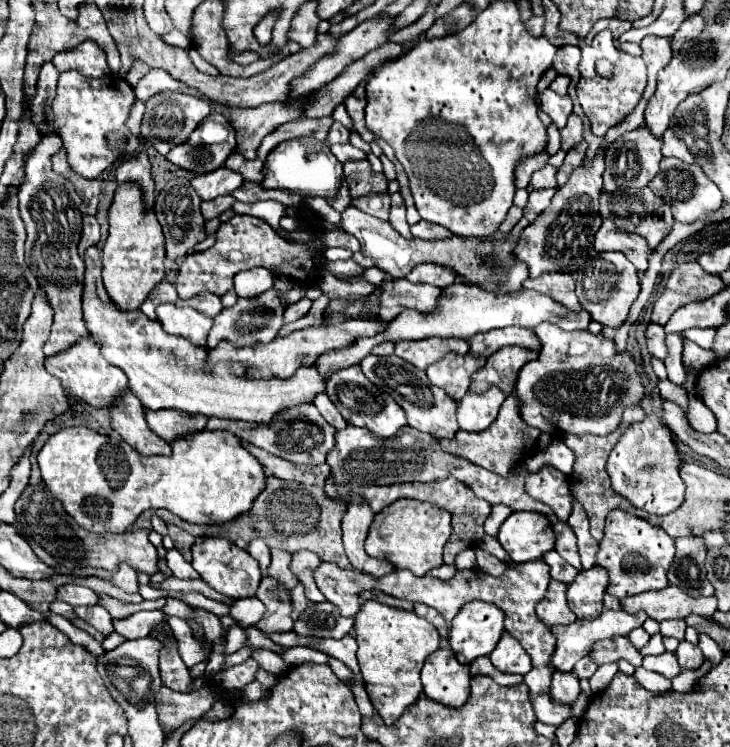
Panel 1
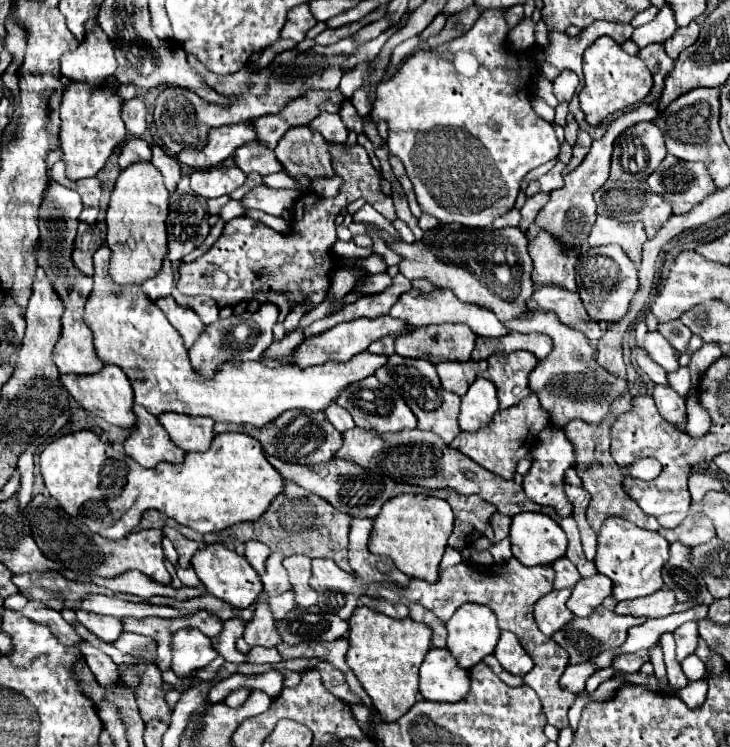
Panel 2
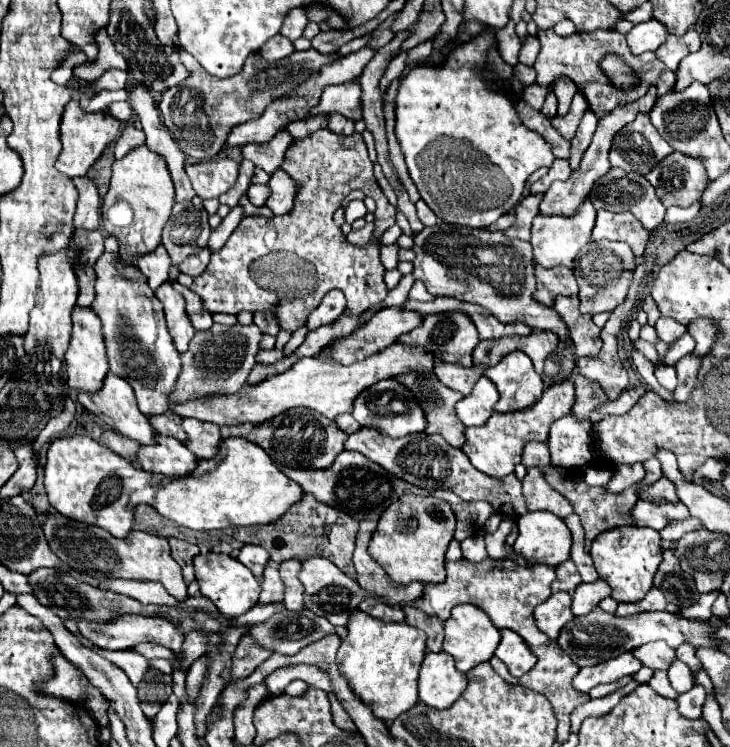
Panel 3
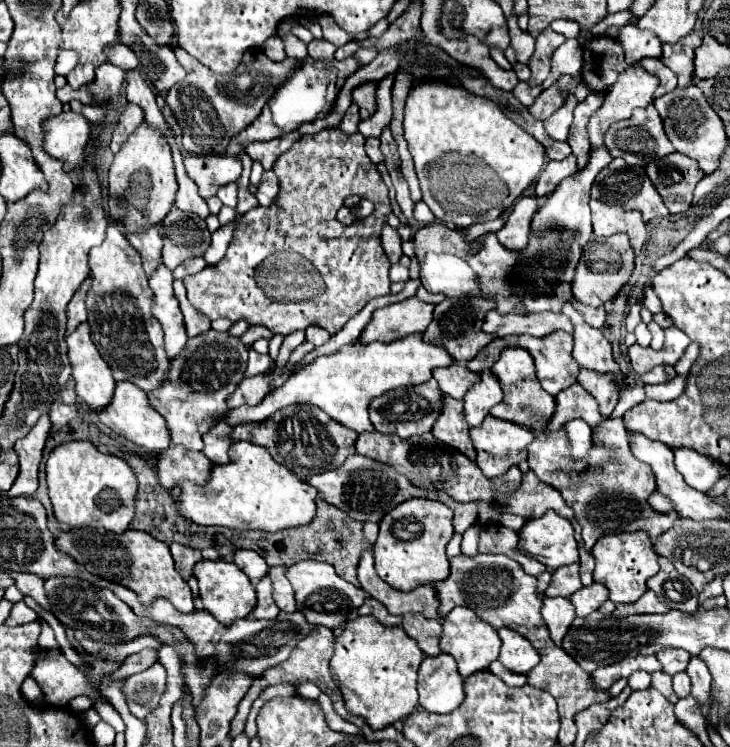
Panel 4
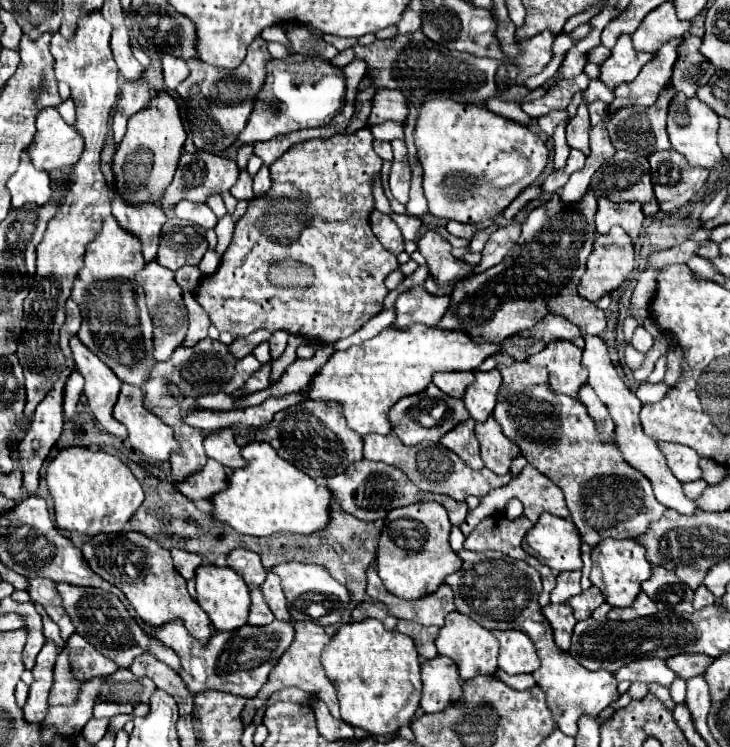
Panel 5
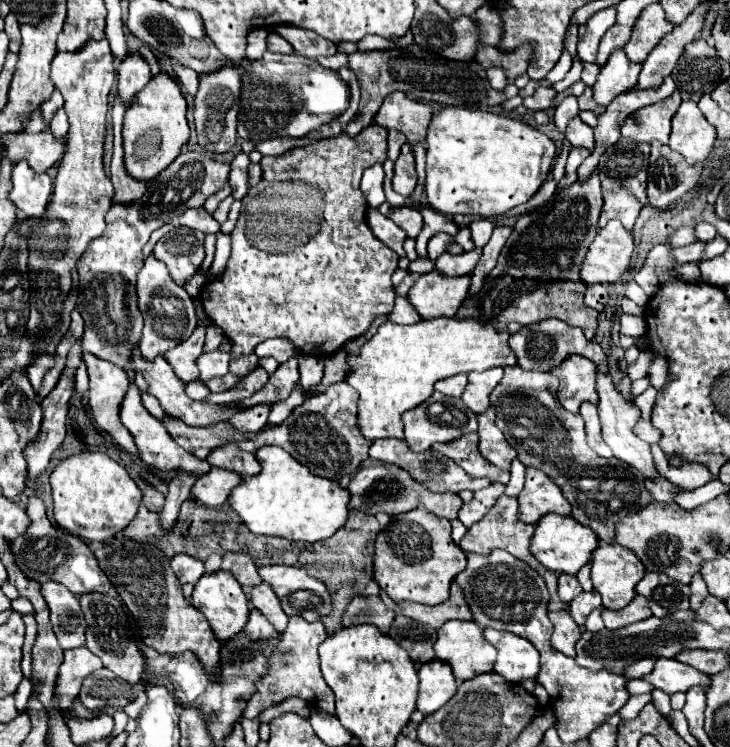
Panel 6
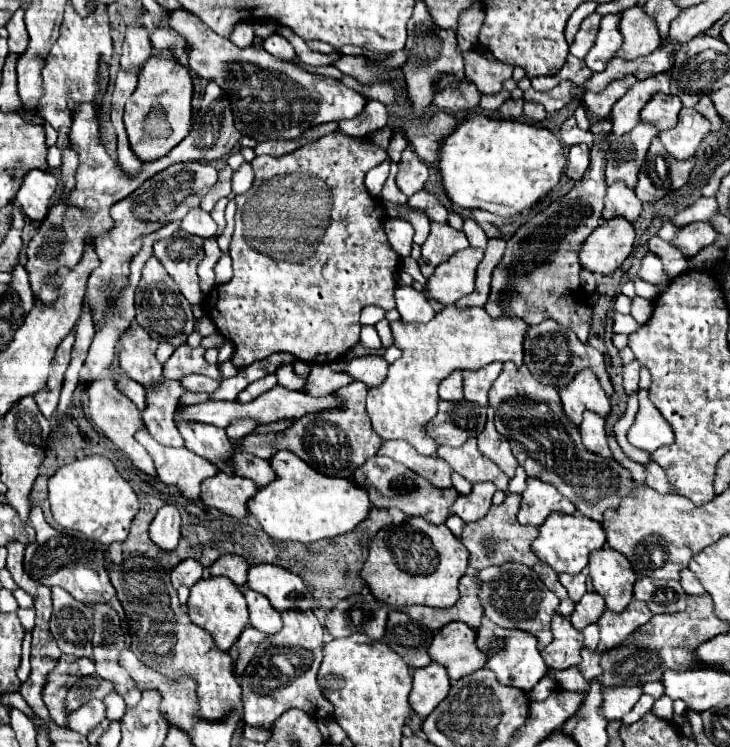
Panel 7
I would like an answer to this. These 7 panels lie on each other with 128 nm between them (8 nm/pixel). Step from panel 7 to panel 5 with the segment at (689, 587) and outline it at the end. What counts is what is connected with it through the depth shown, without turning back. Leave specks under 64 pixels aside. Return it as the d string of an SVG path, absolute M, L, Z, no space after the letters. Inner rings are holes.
M700 584L698 590L694 592L694 608L698 610L698 608L710 606L710 604L714 604L714 594L704 584Z

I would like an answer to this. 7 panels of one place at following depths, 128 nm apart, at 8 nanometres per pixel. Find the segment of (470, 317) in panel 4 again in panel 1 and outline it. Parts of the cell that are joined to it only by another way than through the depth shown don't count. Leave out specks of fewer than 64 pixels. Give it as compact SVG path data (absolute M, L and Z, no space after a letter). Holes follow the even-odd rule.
M424 338L424 340L402 340L396 342L394 354L404 358L406 362L414 364L416 368L428 368L436 360L442 360L448 352L456 354L468 354L470 352L470 342L462 338Z

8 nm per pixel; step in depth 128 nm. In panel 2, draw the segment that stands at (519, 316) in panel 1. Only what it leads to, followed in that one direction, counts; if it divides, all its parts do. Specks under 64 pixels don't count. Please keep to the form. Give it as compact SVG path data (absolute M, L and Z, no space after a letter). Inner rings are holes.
M542 286L532 294L532 300L528 300L528 306L556 312L562 324L566 324L574 330L580 330L592 346L596 346L596 342L602 336L602 330L600 330L598 322L594 322L586 314L578 292L568 292L568 290L552 288L552 286Z

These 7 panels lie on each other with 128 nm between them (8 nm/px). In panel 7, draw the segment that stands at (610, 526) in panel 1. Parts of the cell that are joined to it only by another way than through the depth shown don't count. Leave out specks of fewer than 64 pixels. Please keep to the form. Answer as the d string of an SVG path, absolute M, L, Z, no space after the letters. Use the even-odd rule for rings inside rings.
M604 546L592 552L588 570L594 590L606 600L606 608L622 612L632 600L632 586L636 582L636 574L628 560L620 556L620 552Z

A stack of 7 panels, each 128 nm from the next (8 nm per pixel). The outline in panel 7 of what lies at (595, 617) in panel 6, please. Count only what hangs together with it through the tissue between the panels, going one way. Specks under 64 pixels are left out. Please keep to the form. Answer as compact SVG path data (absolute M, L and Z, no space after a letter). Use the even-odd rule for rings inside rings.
M590 624L588 628L584 628L584 646L588 650L596 650L596 644L598 644L598 624Z

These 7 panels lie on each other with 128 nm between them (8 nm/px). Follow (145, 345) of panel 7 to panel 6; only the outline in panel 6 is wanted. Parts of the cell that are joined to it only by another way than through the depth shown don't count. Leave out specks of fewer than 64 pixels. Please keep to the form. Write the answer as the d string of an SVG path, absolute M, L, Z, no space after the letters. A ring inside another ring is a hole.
M134 348L132 350L132 372L136 374L142 374L146 384L148 384L148 392L158 398L160 406L164 408L164 412L168 416L174 416L178 420L182 420L186 426L192 426L192 428L210 428L222 420L228 420L228 416L232 416L236 410L240 408L224 408L224 406L214 406L214 404L206 404L206 402L196 402L192 398L186 396L184 392L184 382L182 380L176 380L174 372L172 372L172 366L162 358L162 356L156 356L154 360L146 360L140 352L140 348Z

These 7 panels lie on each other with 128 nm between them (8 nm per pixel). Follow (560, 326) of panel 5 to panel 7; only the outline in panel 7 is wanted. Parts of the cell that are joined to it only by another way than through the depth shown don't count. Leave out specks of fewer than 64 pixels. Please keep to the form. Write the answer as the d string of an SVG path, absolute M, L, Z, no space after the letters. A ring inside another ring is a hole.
M544 320L542 324L536 324L536 326L530 326L528 330L528 340L524 342L524 348L526 348L526 356L524 356L524 364L528 366L528 370L542 382L542 384L556 384L556 388L562 388L564 384L568 384L568 380L572 380L580 370L584 368L590 368L600 386L604 388L606 396L610 398L614 394L614 388L612 388L612 382L610 382L610 376L606 372L606 366L604 366L604 358L602 354L592 348L590 344L582 344L570 330L564 330L560 328L560 324L552 322L552 320Z

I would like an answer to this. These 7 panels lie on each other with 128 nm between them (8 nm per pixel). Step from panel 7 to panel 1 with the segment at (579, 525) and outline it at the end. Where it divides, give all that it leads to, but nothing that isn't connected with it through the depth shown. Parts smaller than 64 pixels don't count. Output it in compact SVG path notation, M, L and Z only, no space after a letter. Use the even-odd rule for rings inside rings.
M512 512L500 526L498 540L516 564L542 560L556 546L550 520L536 512Z

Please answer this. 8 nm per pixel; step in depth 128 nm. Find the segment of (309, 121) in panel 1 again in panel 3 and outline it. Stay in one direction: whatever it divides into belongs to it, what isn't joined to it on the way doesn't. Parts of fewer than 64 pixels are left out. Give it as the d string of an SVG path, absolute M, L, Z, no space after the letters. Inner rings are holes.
M334 114L332 120L328 120L328 130L350 136L354 132L354 120L348 120L348 118L342 118L340 114Z

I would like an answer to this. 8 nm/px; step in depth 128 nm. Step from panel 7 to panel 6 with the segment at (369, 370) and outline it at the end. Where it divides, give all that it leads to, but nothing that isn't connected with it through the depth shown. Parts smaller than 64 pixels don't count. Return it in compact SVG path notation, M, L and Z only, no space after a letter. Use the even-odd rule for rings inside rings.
M342 350L338 354L334 354L332 358L328 358L330 362L326 364L324 368L324 378L322 382L316 386L316 394L324 392L324 388L328 388L330 384L336 384L336 382L342 382L346 378L346 374L350 372L350 364L348 364L348 352Z

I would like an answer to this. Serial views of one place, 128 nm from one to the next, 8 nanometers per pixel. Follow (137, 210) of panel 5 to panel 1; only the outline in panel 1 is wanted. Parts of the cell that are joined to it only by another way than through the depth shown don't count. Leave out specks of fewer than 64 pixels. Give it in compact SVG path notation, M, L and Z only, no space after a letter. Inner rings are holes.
M162 280L160 284L156 284L156 288L150 290L150 294L146 296L144 304L140 306L140 310L146 314L146 316L152 316L156 318L156 306L158 304L164 304L164 302L176 302L178 300L178 294L176 294L176 288L174 284L170 284L168 280Z

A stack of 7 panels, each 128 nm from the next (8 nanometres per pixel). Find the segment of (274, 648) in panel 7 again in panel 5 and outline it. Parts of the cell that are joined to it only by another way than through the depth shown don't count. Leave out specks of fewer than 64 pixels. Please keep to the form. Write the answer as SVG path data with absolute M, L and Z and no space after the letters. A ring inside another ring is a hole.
M312 620L294 622L294 630L296 630L296 634L294 634L294 640L292 640L290 648L280 656L278 664L272 668L272 672L270 672L268 682L264 684L264 688L262 688L252 700L246 700L246 706L244 706L244 710L242 710L244 726L248 726L248 724L252 722L256 710L262 708L262 706L266 704L266 700L268 700L274 692L280 692L282 688L290 688L290 686L300 688L300 690L308 692L310 696L316 696L316 698L324 700L326 706L328 706L328 710L330 710L330 714L338 718L338 712L336 712L336 706L338 706L336 690L332 688L330 680L324 676L324 668L322 668L322 664L320 664L320 652L322 652L322 648L324 648L324 644L328 644L330 634L328 634L320 624L316 624L316 622L312 622Z

